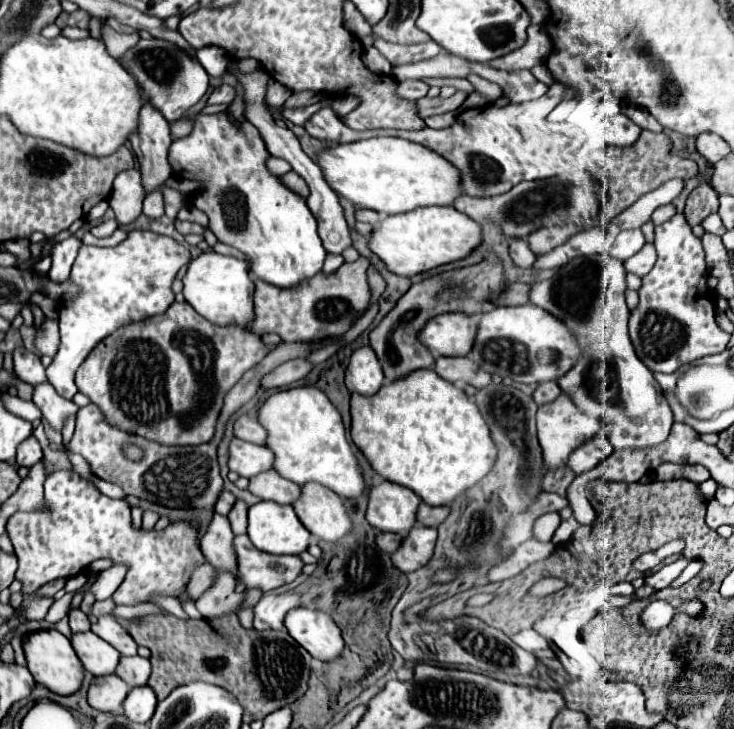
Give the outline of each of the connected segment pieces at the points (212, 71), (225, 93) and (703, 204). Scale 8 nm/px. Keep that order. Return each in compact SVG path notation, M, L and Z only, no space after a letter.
M202 47L196 51L196 59L214 79L220 79L222 75L228 73L230 55L222 47Z
M220 85L220 87L216 87L216 89L212 91L208 103L212 103L212 105L216 105L216 103L230 105L230 103L236 99L236 95L238 95L238 93L236 93L234 87L230 87L230 85Z
M700 183L688 197L686 201L686 209L684 215L688 219L690 225L698 225L702 223L710 213L714 213L718 209L718 197L714 193L714 189L708 183Z

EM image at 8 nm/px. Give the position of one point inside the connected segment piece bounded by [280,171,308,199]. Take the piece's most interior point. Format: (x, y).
(293, 181)

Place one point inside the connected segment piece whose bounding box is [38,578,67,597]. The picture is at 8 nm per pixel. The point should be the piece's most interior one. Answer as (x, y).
(50, 589)

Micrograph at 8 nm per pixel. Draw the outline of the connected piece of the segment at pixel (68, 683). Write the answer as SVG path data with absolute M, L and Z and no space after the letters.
M46 629L46 631L30 633L24 641L24 653L26 653L28 669L34 675L34 679L40 685L48 687L52 693L72 695L80 689L80 685L84 681L84 667L82 667L78 655L74 653L74 647L70 645L70 639L64 637L60 631Z

